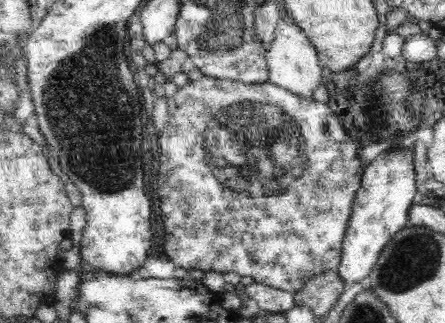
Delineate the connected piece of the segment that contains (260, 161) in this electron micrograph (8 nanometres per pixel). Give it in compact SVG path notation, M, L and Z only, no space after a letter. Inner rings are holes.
M203 76L198 81L188 82L178 87L173 97L168 99L168 122L159 132L159 147L161 150L159 183L157 183L157 197L161 209L163 224L165 224L167 260L176 267L192 271L194 269L219 273L237 273L241 277L253 277L255 283L273 287L291 294L297 294L313 277L336 270L341 261L343 243L349 219L356 197L357 189L361 185L363 167L357 154L357 140L345 131L341 119L333 113L326 103L319 103L315 99L305 99L301 95L293 95L269 81L260 84L246 84L234 82L230 79L210 78ZM275 187L289 187L283 195L273 195Z

